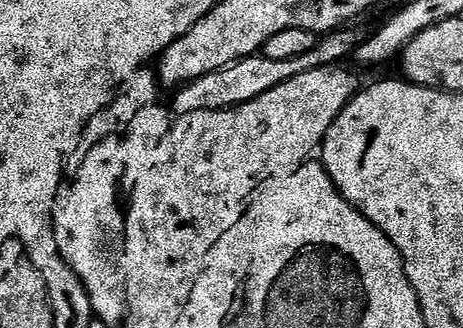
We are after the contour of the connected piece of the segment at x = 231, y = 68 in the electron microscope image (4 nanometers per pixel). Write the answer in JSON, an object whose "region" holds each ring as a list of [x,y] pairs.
{"region":[[[352,29],[332,31],[328,35],[317,38],[314,49],[310,53],[302,53],[302,57],[290,57],[290,61],[274,61],[262,53],[257,53],[231,63],[228,67],[218,69],[214,73],[206,73],[206,77],[198,77],[198,81],[190,81],[184,87],[175,88],[176,95],[170,107],[177,116],[199,111],[221,111],[227,107],[237,107],[246,101],[254,101],[262,97],[262,93],[270,93],[278,85],[290,81],[290,77],[298,77],[302,73],[310,73],[319,67],[335,67],[344,58],[351,56],[358,46],[358,38]]]}

